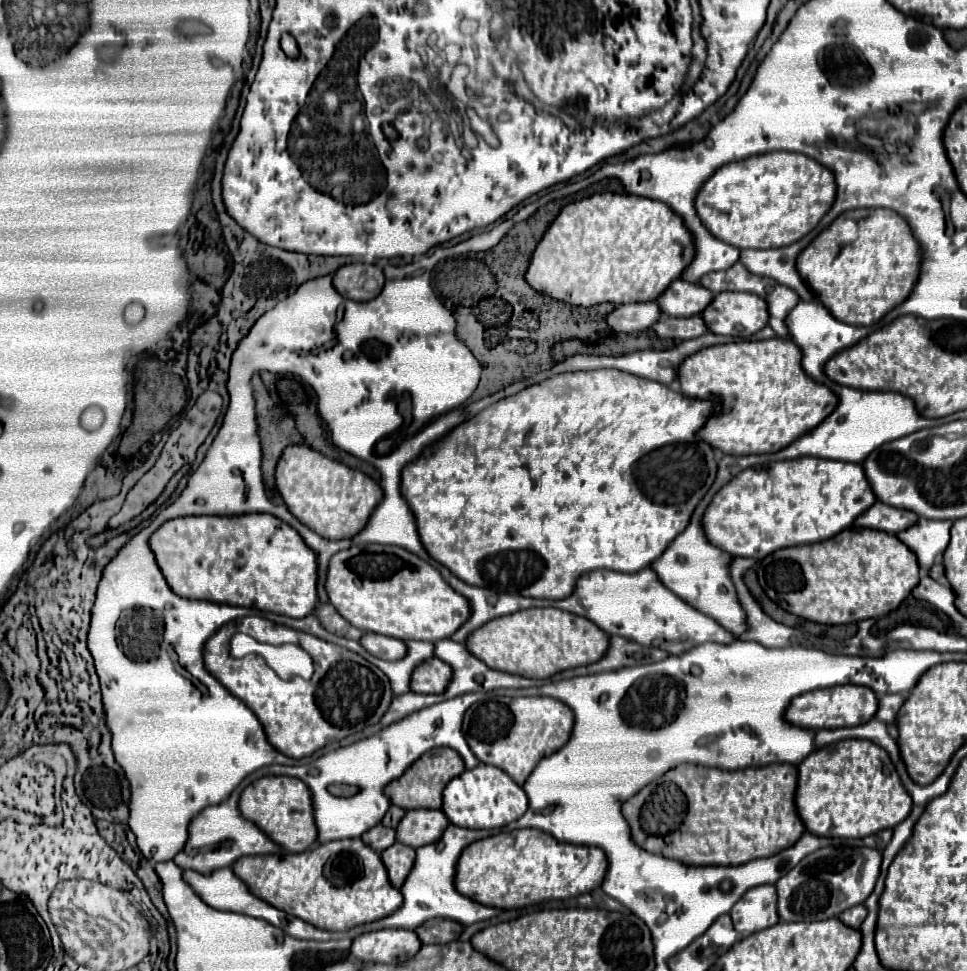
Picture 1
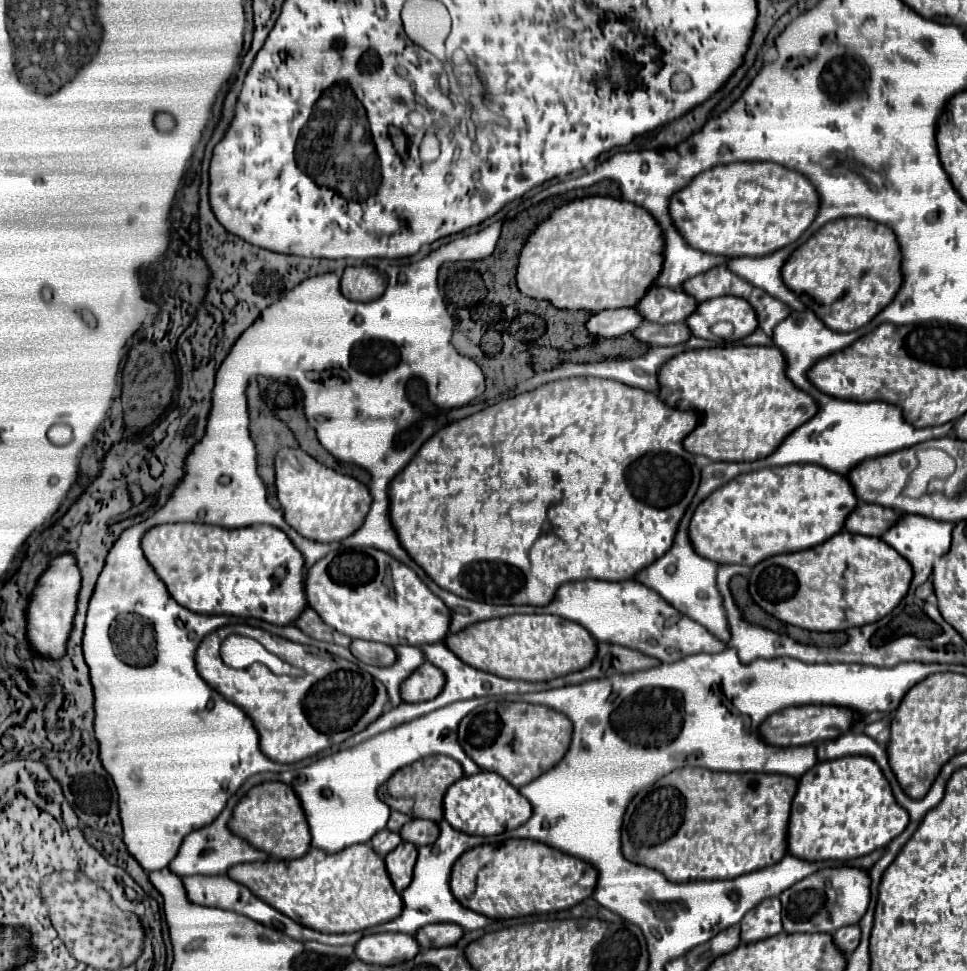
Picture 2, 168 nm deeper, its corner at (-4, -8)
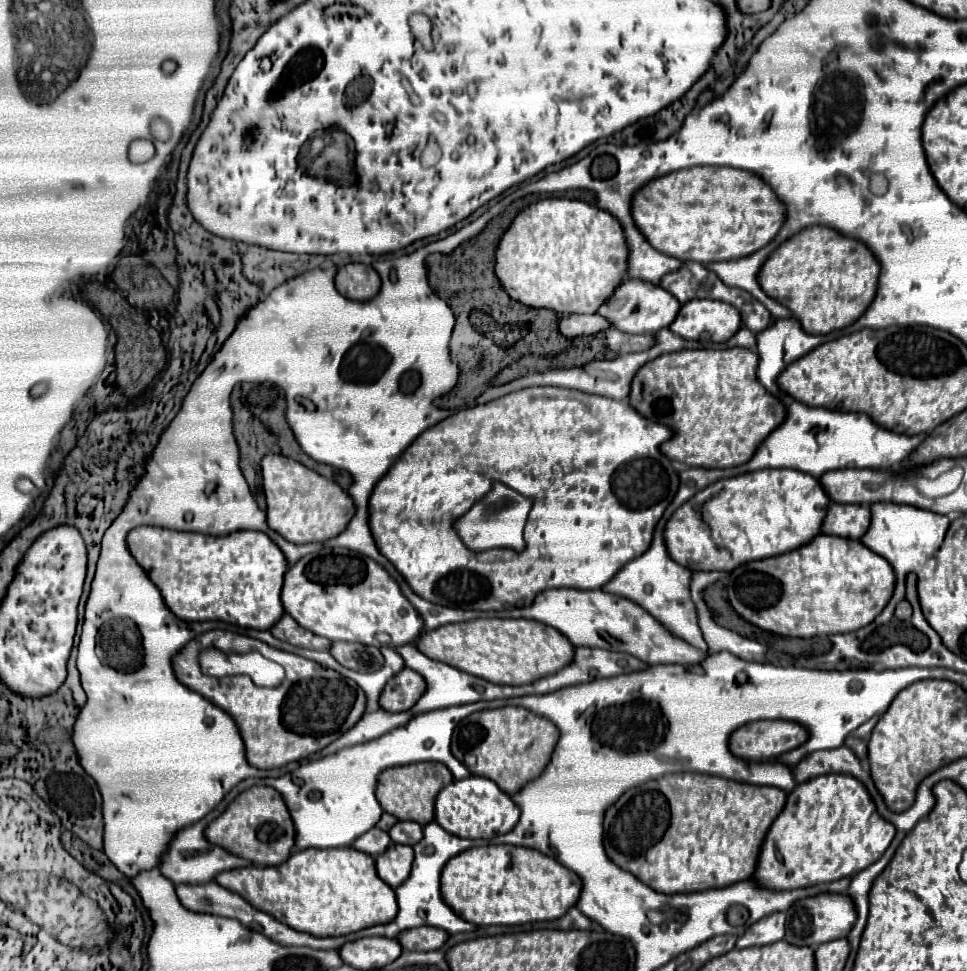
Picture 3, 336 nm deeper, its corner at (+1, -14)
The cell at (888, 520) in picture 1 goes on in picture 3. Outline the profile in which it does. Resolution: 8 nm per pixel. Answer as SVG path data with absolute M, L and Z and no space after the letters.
M830 502L822 522L822 534L860 540L870 522L870 508L866 504L836 504Z

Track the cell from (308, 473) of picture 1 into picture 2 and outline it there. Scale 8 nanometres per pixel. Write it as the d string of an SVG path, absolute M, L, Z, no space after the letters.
M283 448L275 458L277 470L277 498L281 502L285 520L305 538L315 542L339 542L355 534L373 502L369 488L351 476L337 474L335 470L319 464L301 448Z

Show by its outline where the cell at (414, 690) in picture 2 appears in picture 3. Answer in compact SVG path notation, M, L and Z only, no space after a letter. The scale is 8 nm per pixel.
M402 668L394 678L386 682L386 688L380 694L380 708L388 712L402 712L412 708L424 690L424 678L410 668Z

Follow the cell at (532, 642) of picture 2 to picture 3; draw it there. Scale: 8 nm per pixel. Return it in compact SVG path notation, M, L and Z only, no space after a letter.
M476 618L458 624L446 624L428 630L418 638L416 648L438 662L446 662L462 672L484 678L494 684L530 684L540 676L554 674L570 664L574 646L552 626L514 618Z

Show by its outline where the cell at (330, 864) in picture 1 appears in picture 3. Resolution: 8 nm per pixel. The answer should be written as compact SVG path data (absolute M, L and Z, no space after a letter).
M306 848L294 852L286 862L278 866L246 866L246 868L234 868L228 872L220 872L214 878L222 888L238 892L246 902L250 902L254 908L274 916L278 922L308 932L312 936L342 936L350 932L358 932L366 926L384 924L394 920L398 906L396 906L396 894L394 890L380 880L376 874L376 866L372 856L366 856L364 852L352 850L352 848Z

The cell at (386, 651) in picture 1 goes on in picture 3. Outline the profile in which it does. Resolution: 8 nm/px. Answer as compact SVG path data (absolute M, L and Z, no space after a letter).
M334 642L330 654L344 666L356 672L376 672L382 668L382 654L376 646L364 646L354 642Z

